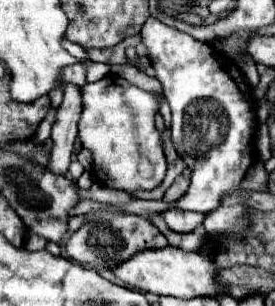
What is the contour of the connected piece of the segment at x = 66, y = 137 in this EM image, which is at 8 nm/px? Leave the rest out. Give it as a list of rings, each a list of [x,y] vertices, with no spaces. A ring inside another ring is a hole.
[[[66,85],[64,89],[64,101],[58,109],[56,123],[52,127],[52,153],[50,161],[46,165],[48,171],[54,171],[56,175],[66,175],[72,155],[72,145],[78,135],[78,115],[82,111],[82,99],[80,99],[80,87]]]

